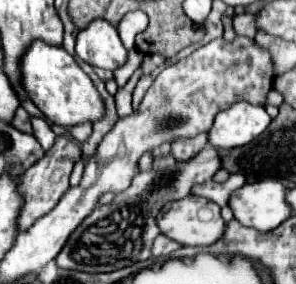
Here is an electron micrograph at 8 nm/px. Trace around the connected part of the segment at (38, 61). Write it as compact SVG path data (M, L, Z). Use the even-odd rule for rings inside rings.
M36 41L30 45L20 63L22 71L22 91L34 105L56 125L70 127L80 123L96 123L106 115L104 99L94 87L92 79L78 67L72 55L66 53L64 47L46 45Z

